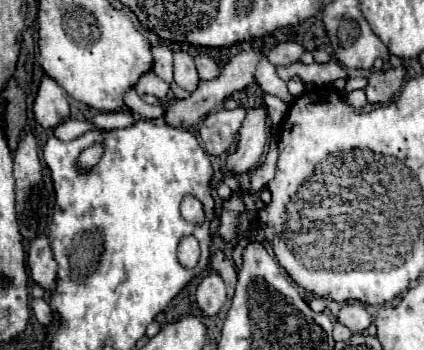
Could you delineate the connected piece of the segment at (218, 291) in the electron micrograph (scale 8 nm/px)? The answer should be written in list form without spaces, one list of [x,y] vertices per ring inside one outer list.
[[[210,272],[208,276],[202,278],[202,282],[198,284],[198,292],[196,292],[196,302],[200,306],[200,310],[206,316],[214,316],[226,302],[226,288],[224,288],[224,280]]]

